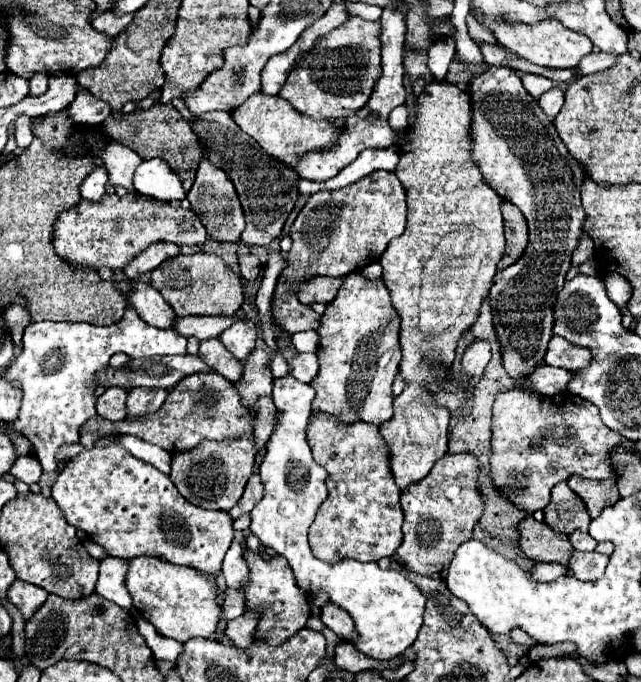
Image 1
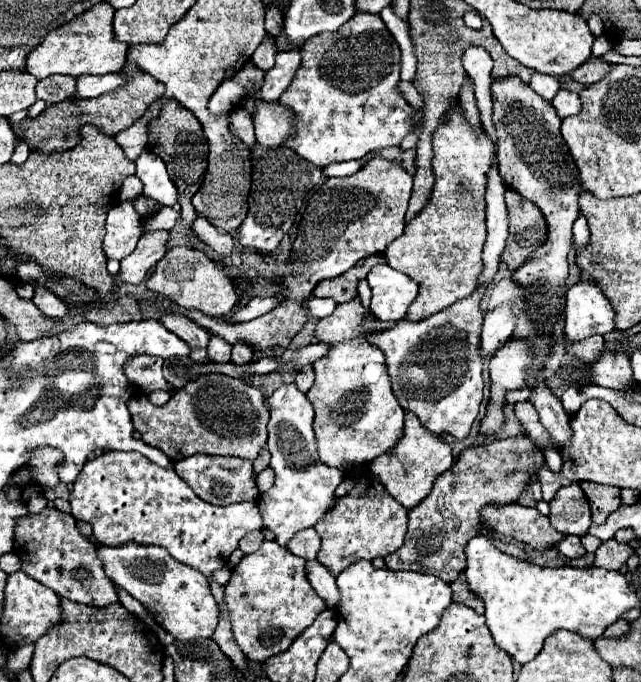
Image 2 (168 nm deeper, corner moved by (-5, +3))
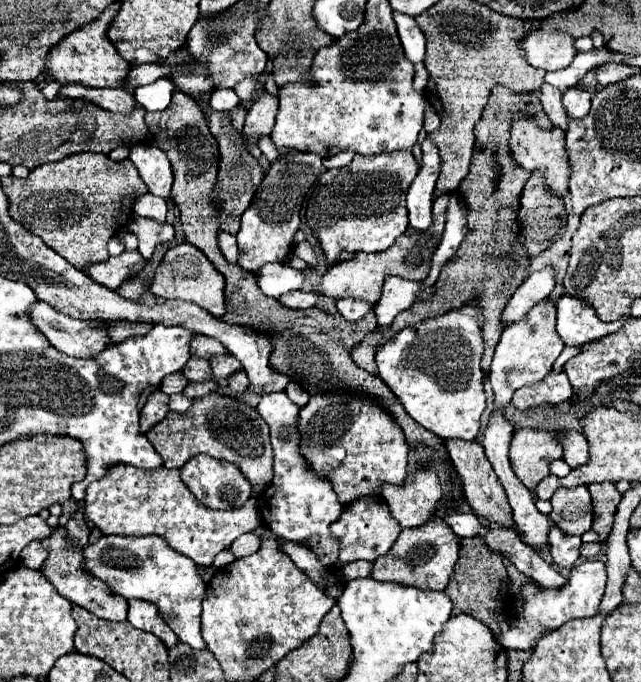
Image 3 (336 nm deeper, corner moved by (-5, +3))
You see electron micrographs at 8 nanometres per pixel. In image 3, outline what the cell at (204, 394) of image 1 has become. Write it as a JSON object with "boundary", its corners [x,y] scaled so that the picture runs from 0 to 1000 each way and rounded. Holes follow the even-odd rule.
{"boundary":[[[328,573],[324,579],[303,585],[296,606],[265,603],[262,611],[243,623],[243,629],[234,629],[228,635],[231,647],[253,667],[256,685],[281,688],[303,667],[321,664],[343,676],[365,679],[396,714],[409,714],[409,717],[418,714],[418,708],[424,705],[424,652],[418,641],[418,623],[412,620],[399,597],[390,597],[374,582],[356,582],[356,579]],[[300,603],[312,606],[312,614],[309,614],[309,620],[315,620],[312,626],[303,617],[287,614]]]}

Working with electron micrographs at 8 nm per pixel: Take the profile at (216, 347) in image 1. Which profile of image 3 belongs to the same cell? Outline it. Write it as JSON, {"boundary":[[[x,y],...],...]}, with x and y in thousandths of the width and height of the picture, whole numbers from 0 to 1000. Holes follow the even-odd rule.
{"boundary":[[[349,518],[349,521],[334,521],[334,526],[328,526],[328,538],[331,538],[334,556],[346,556],[368,547],[378,535],[374,529],[368,529],[368,523],[362,523],[359,518]]]}

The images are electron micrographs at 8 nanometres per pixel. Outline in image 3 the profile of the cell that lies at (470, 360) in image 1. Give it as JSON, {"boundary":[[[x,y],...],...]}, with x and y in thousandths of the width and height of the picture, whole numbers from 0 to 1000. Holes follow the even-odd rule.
{"boundary":[[[849,391],[846,397],[830,400],[796,435],[796,441],[789,444],[786,456],[783,456],[783,477],[802,477],[811,468],[817,468],[817,462],[839,447],[842,441],[849,441],[858,427],[864,424],[864,397],[861,391]]]}

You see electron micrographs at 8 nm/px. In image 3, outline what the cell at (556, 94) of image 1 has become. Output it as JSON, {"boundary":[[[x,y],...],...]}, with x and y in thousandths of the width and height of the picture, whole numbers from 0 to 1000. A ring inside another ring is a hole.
{"boundary":[[[889,128],[877,136],[877,154],[880,154],[886,172],[899,172],[899,174],[917,169],[920,145],[924,145],[924,136],[917,136],[905,128]]]}

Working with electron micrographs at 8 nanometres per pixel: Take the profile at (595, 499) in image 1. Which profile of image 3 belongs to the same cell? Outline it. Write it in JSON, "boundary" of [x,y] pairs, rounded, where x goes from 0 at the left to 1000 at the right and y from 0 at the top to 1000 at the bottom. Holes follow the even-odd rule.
{"boundary":[[[936,708],[936,711],[917,711],[917,720],[924,726],[924,743],[927,743],[927,770],[924,776],[936,784],[936,793],[949,787],[949,779],[955,776],[961,743],[970,732],[964,717],[955,708]]]}

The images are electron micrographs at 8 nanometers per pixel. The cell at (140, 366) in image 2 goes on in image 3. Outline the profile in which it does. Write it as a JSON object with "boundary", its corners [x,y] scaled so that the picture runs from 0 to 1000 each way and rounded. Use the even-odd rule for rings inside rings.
{"boundary":[[[318,559],[312,562],[295,560],[285,573],[285,578],[295,584],[317,582],[328,576],[328,573],[339,573],[340,563],[335,559]]]}

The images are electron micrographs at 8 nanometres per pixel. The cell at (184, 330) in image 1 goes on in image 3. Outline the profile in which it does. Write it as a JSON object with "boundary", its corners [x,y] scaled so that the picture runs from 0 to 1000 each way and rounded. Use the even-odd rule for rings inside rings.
{"boundary":[[[452,427],[434,435],[434,444],[449,453],[480,453],[496,444],[496,433],[487,427]]]}

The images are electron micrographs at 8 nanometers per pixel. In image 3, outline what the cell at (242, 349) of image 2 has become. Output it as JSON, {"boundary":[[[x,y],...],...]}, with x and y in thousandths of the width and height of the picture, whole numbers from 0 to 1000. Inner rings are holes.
{"boundary":[[[374,541],[374,544],[368,544],[365,550],[356,553],[356,565],[359,565],[362,576],[368,576],[368,579],[381,576],[387,570],[387,550]]]}

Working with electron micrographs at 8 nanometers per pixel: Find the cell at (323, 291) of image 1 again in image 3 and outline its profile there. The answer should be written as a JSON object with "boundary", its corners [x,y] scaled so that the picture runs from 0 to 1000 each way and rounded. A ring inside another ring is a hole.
{"boundary":[[[652,339],[646,345],[630,342],[630,345],[624,345],[624,350],[618,350],[618,356],[605,368],[562,371],[562,374],[552,374],[546,383],[530,383],[527,389],[518,389],[499,412],[499,430],[512,433],[518,438],[565,438],[565,441],[574,441],[574,444],[587,444],[593,438],[596,415],[605,403],[624,403],[624,406],[633,406],[633,409],[643,409],[643,412],[661,412],[668,406],[668,397],[671,397],[671,377],[674,377],[677,365],[658,368],[661,386],[655,391],[637,391],[630,386],[633,371],[649,359],[652,348],[655,348]]]}

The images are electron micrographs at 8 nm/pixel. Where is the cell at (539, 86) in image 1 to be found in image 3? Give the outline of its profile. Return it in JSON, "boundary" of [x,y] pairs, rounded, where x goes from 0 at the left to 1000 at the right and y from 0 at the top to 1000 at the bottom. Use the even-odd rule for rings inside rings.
{"boundary":[[[849,122],[842,128],[842,151],[846,151],[852,169],[858,172],[861,183],[883,189],[886,186],[886,169],[883,169],[880,157],[877,157],[874,142],[877,142],[877,136],[867,128],[861,128],[855,122]]]}

